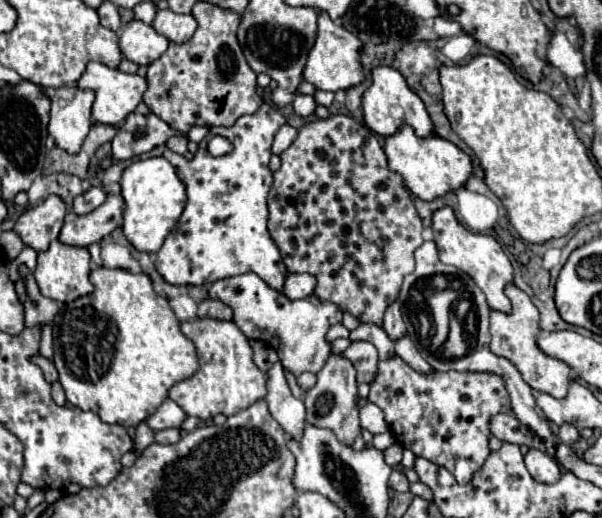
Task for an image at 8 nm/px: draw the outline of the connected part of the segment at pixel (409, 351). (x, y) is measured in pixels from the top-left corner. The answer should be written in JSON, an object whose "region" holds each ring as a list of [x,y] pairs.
{"region":[[[408,335],[396,341],[396,355],[398,355],[400,359],[404,359],[414,371],[418,371],[418,373],[422,373],[422,375],[434,371],[434,369],[420,357],[420,353],[416,351],[416,347],[414,347],[414,343],[412,343],[412,339],[410,339]]]}

